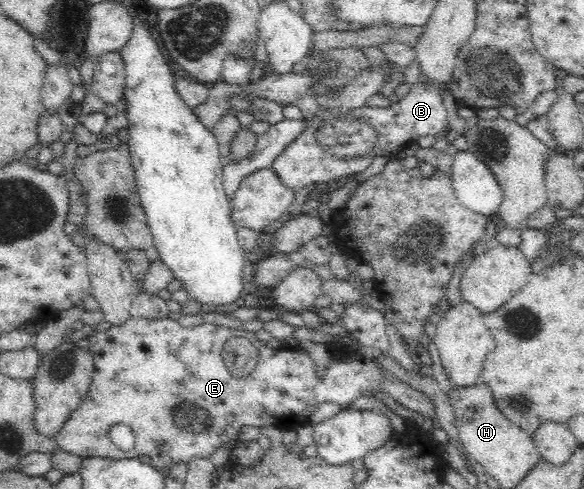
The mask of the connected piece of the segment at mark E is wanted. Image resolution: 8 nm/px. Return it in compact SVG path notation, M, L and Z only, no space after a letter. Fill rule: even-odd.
M364 301L345 307L338 322L356 340L358 346L333 346L333 360L320 379L316 375L316 365L306 351L301 348L268 348L265 342L256 341L255 333L243 329L231 330L212 324L184 328L177 320L169 317L152 321L130 317L122 325L112 325L104 332L95 332L93 336L87 337L90 342L89 353L94 363L92 382L88 394L64 422L60 432L54 436L54 441L58 443L58 448L82 458L143 458L154 469L168 473L170 466L176 463L187 464L192 458L209 458L216 448L227 447L232 440L238 439L242 426L255 426L258 429L278 427L291 431L294 426L306 424L308 416L322 402L334 402L341 408L346 408L359 396L373 396L374 390L380 391L382 374L386 374L386 370L376 360L381 356L388 356L387 323L382 311L372 308ZM234 336L253 340L259 352L256 368L242 378L230 374L222 356L226 340ZM120 423L127 424L135 436L134 448L126 452L120 450L109 437L110 428ZM160 442L165 444L162 450L156 447Z

